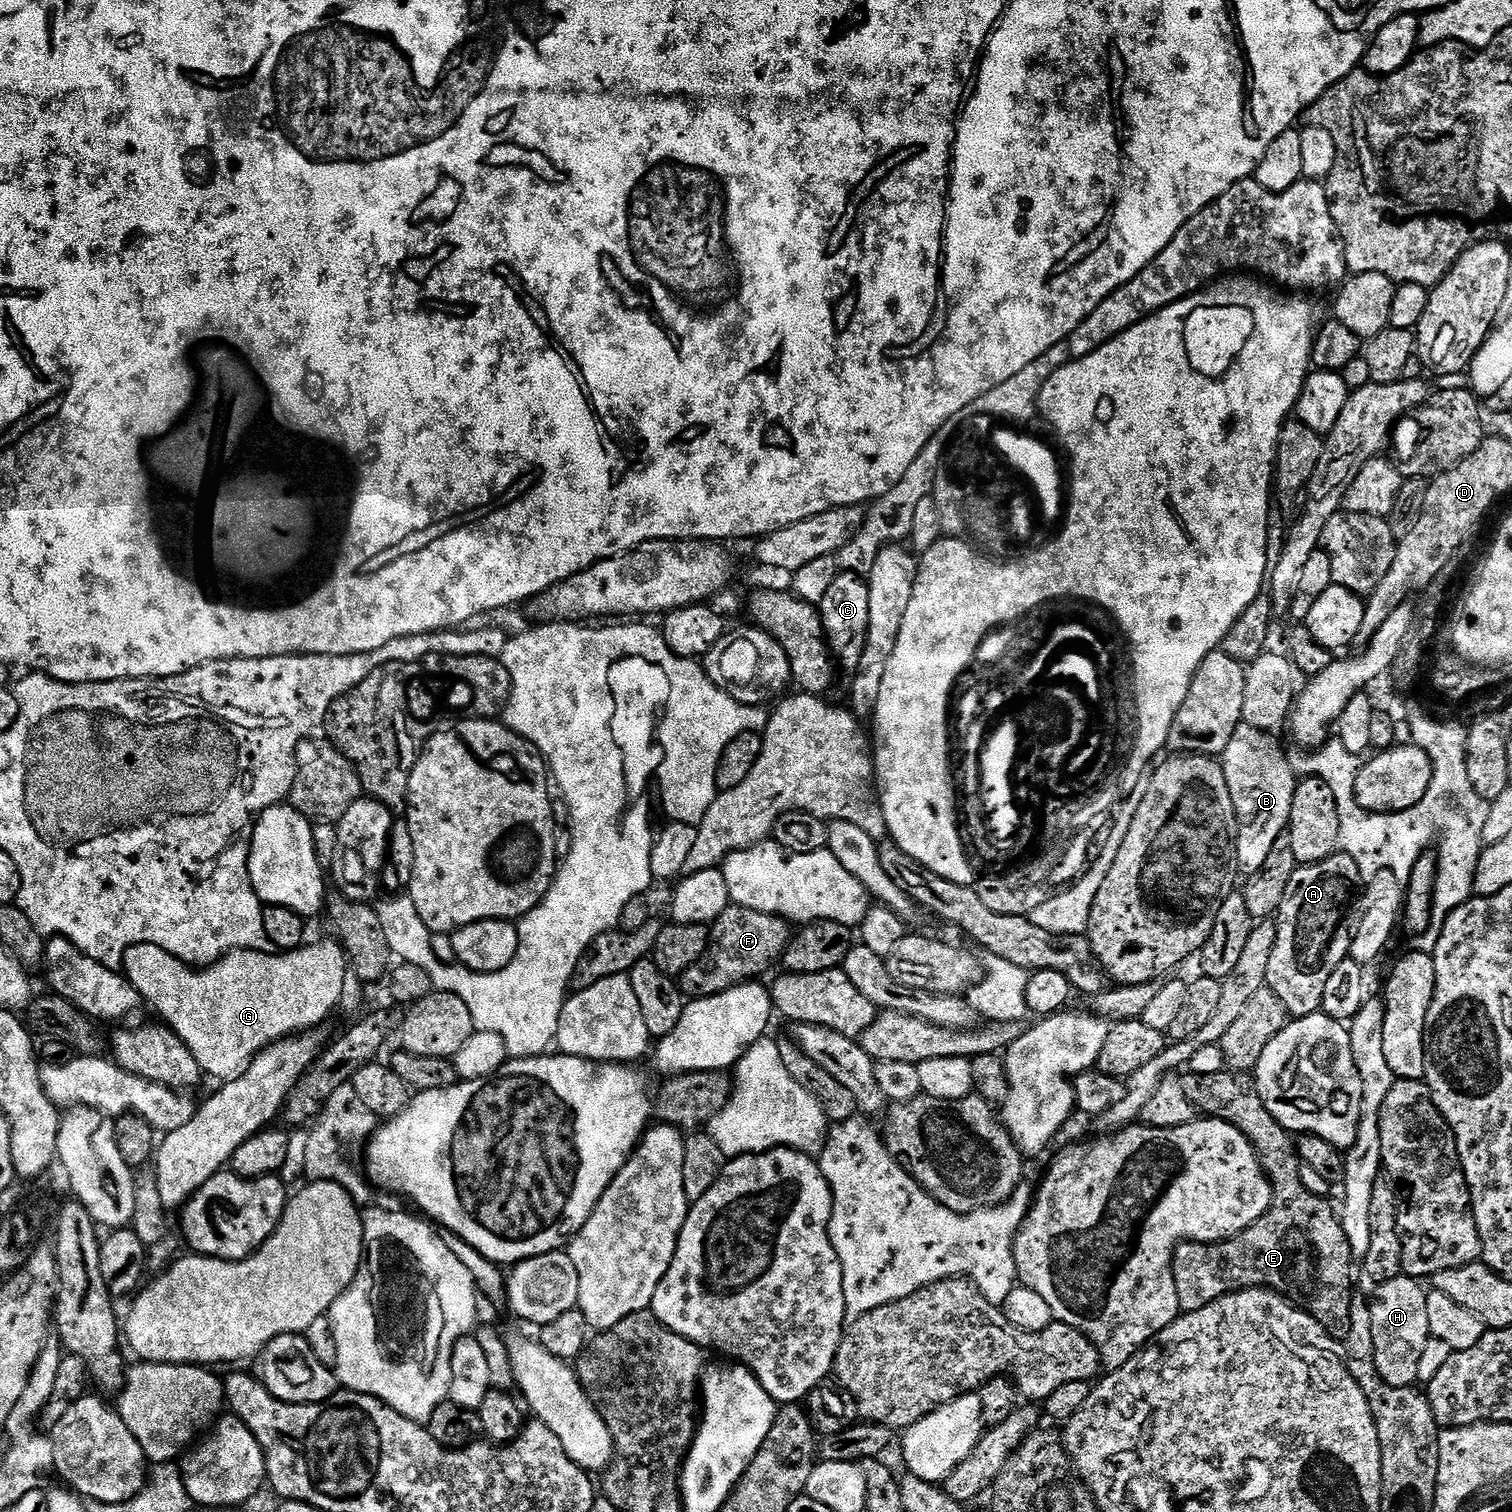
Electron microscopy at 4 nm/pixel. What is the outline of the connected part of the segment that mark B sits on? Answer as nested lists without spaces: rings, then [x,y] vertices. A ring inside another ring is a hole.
[[[1241,722],[1234,730],[1230,746],[1226,746],[1222,757],[1226,786],[1230,786],[1230,798],[1236,811],[1236,863],[1245,877],[1253,876],[1258,870],[1262,870],[1274,842],[1278,842],[1278,838],[1287,833],[1290,810],[1294,806],[1298,777],[1291,769],[1286,748],[1283,748],[1276,738],[1271,732],[1258,730],[1258,726]]]

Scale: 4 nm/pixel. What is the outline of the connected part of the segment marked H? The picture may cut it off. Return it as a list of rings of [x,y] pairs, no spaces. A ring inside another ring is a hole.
[[[1401,1275],[1390,1282],[1379,1285],[1375,1289],[1376,1297],[1371,1297],[1372,1317],[1374,1318],[1374,1362],[1378,1366],[1378,1374],[1390,1386],[1399,1388],[1413,1387],[1418,1381],[1418,1361],[1422,1358],[1422,1350],[1426,1350],[1426,1342],[1430,1339],[1430,1317],[1426,1315],[1426,1298],[1428,1292],[1419,1279]]]

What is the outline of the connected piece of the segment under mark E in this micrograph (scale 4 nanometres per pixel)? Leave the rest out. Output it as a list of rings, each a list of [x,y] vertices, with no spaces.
[[[1227,1070],[1216,1074],[1188,1072],[1182,1079],[1182,1090],[1186,1090],[1186,1098],[1190,1098],[1197,1113],[1214,1120],[1230,1122],[1235,1128],[1242,1130],[1242,1134],[1246,1134],[1246,1138],[1254,1146],[1264,1173],[1272,1183],[1272,1204],[1266,1214],[1258,1218],[1258,1222],[1254,1222],[1254,1226],[1229,1235],[1227,1240],[1222,1240],[1219,1244],[1196,1244],[1192,1240],[1185,1240],[1177,1246],[1176,1253],[1172,1256],[1172,1273],[1181,1313],[1202,1310],[1210,1302],[1230,1296],[1233,1292],[1241,1292],[1243,1288],[1270,1288],[1296,1307],[1309,1312],[1335,1340],[1344,1341],[1350,1334],[1354,1257],[1334,1204],[1332,1208],[1331,1199],[1310,1194],[1310,1190],[1302,1186],[1301,1162],[1296,1155],[1293,1133],[1283,1128],[1274,1114],[1266,1110],[1266,1102],[1262,1102],[1262,1094],[1251,1075]]]

